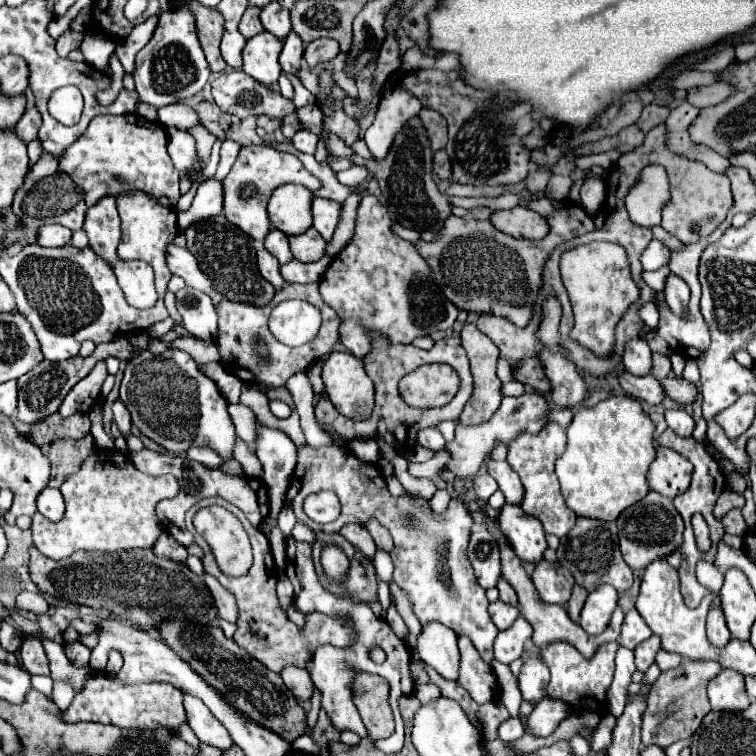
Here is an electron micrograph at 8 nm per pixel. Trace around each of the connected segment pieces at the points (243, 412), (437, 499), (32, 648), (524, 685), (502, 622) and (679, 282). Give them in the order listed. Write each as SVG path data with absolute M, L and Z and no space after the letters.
M229 404L228 413L235 425L236 432L244 432L246 441L252 445L256 439L256 417L247 406L238 404Z
M437 489L437 493L433 495L431 499L431 509L437 513L437 515L443 515L447 511L447 505L449 505L451 497L447 493L447 489Z
M27 637L21 647L21 665L35 675L49 675L49 663L45 651L37 639Z
M533 655L525 661L517 681L519 681L523 701L539 703L545 697L545 689L549 683L549 669L545 667L539 655Z
M495 601L489 605L489 615L493 619L493 623L503 631L507 629L517 617L519 617L519 609L507 605L507 603L501 603L501 601Z
M677 275L667 277L665 285L665 299L671 311L679 317L687 317L687 305L689 305L689 287L683 283L683 279L677 279Z

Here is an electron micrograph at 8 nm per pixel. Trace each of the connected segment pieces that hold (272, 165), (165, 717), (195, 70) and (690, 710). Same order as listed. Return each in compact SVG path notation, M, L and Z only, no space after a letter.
M247 145L241 147L239 157L235 165L231 167L231 173L223 179L225 185L225 217L237 225L241 231L245 231L251 239L263 241L265 235L271 231L271 221L267 219L267 199L271 191L285 183L301 183L309 191L319 189L319 181L301 165L301 161L295 155L279 153L265 145Z
M103 671L103 675L91 675L87 679L85 689L75 695L73 703L67 711L61 713L63 721L77 723L77 721L95 721L95 723L113 723L123 729L135 729L135 731L155 731L157 723L177 731L179 723L185 721L185 709L183 709L183 693L175 689L169 683L137 683L137 685L125 685L115 675L109 675Z
M187 5L179 9L171 9L161 15L151 41L137 53L135 71L133 71L137 95L139 95L137 105L147 103L159 109L159 107L183 101L199 93L205 87L209 75L211 71L203 55L203 49L199 45L193 11Z
M683 661L677 669L661 673L659 679L649 689L647 711L643 715L643 745L659 745L669 747L675 741L689 739L703 717L709 713L707 699L707 683L723 671L717 661Z

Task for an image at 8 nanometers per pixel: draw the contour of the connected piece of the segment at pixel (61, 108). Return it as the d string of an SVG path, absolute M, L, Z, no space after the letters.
M75 85L57 89L49 99L49 113L63 125L79 123L81 111L83 111L83 95Z

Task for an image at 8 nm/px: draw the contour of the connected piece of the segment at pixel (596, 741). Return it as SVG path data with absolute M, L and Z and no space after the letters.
M613 715L603 716L599 725L593 732L593 741L591 742L591 749L600 751L607 748L612 741L612 731L616 724L616 718Z

